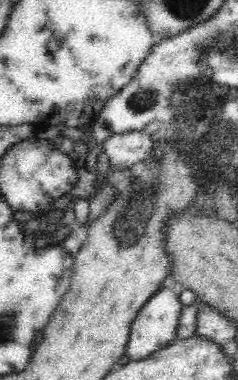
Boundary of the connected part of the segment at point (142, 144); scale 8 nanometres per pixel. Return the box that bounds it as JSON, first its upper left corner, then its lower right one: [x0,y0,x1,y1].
[103,131,153,169]

